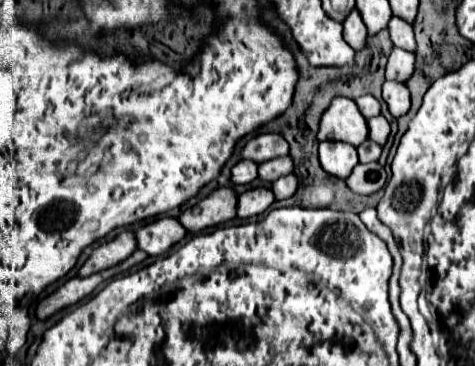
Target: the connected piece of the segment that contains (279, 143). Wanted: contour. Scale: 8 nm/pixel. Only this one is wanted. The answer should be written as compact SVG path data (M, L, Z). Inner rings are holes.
M259 134L247 142L247 146L241 152L241 158L261 164L287 154L289 154L289 146L281 134Z

